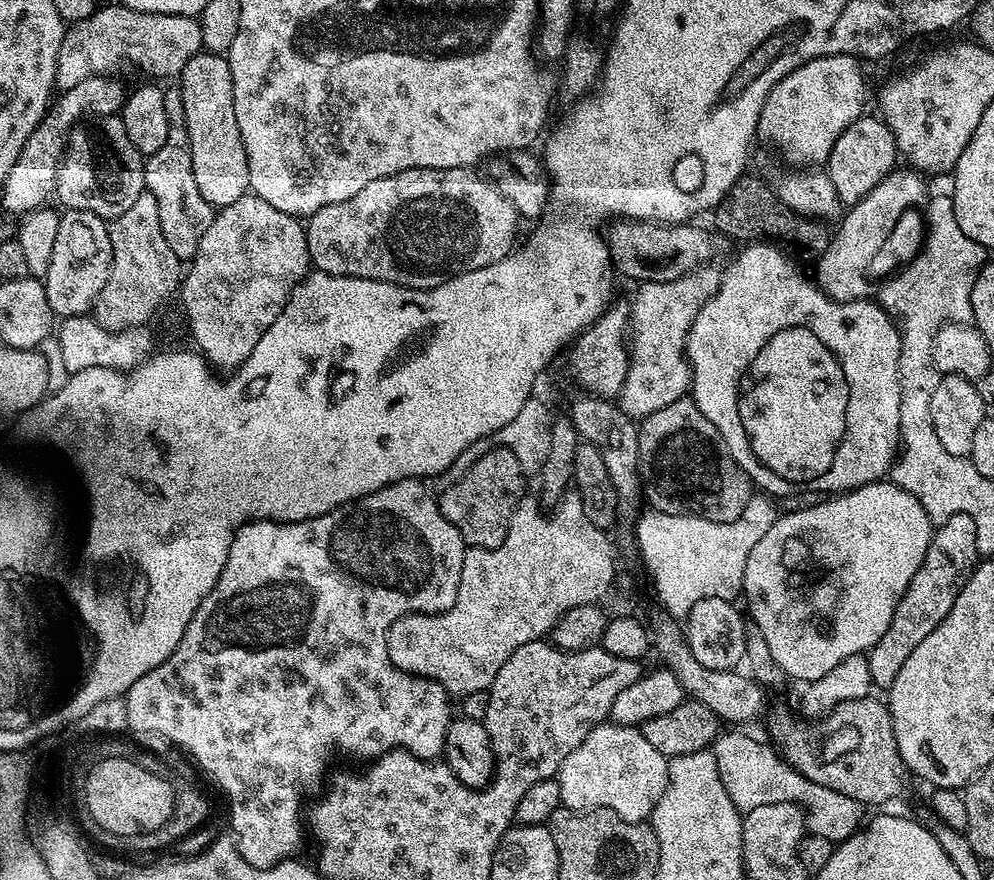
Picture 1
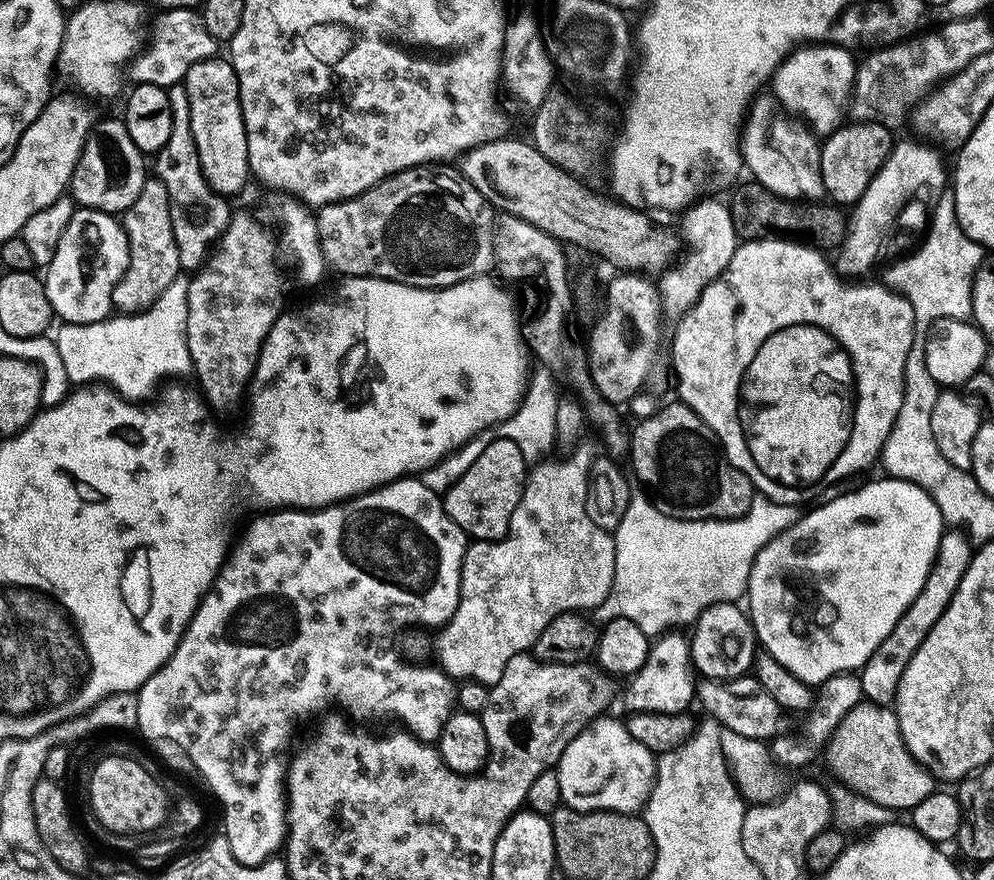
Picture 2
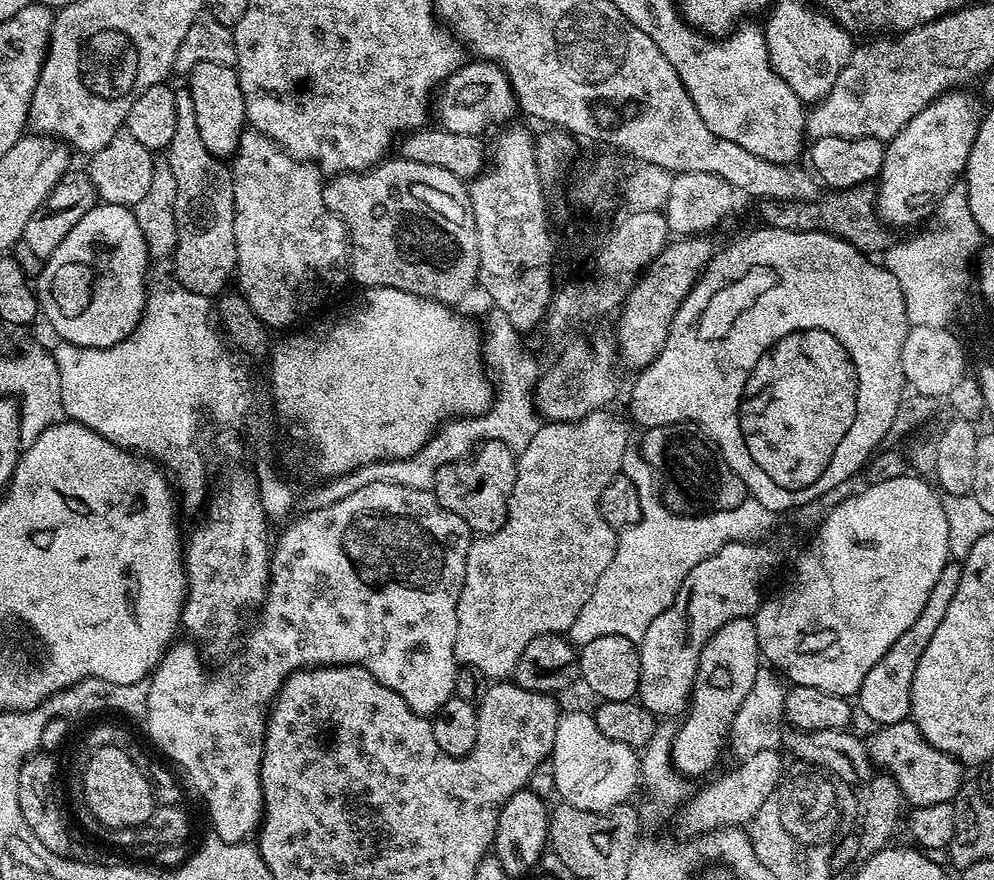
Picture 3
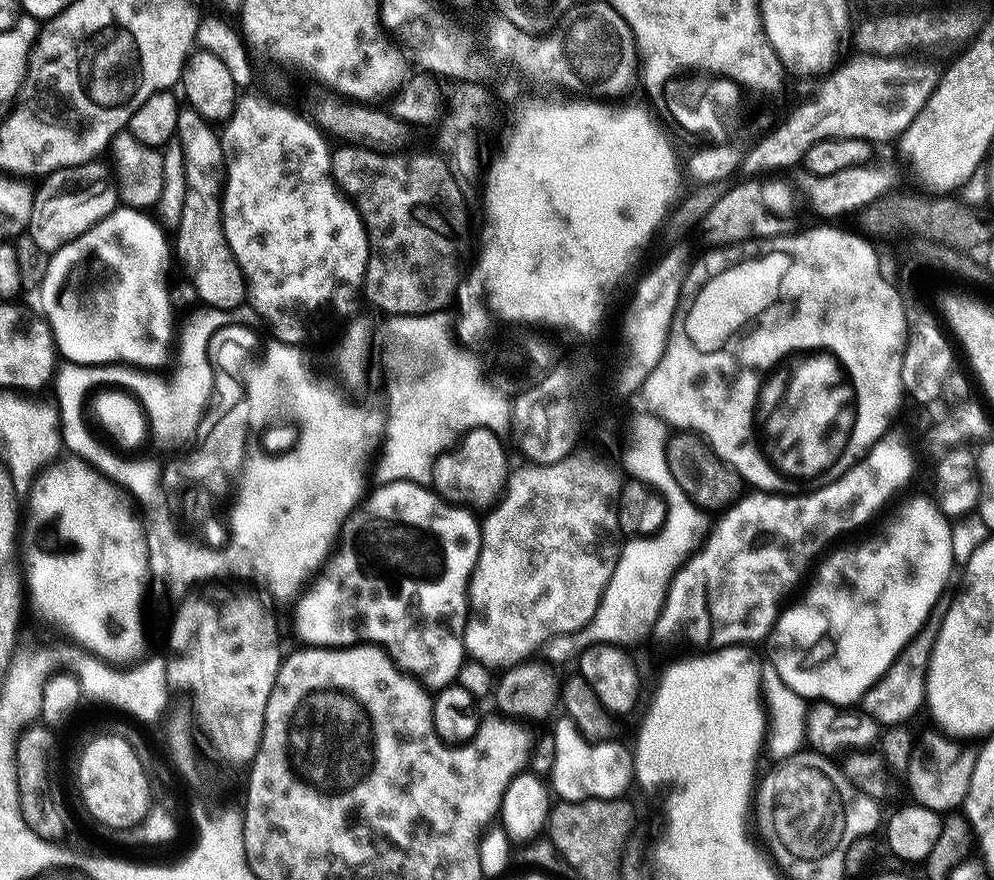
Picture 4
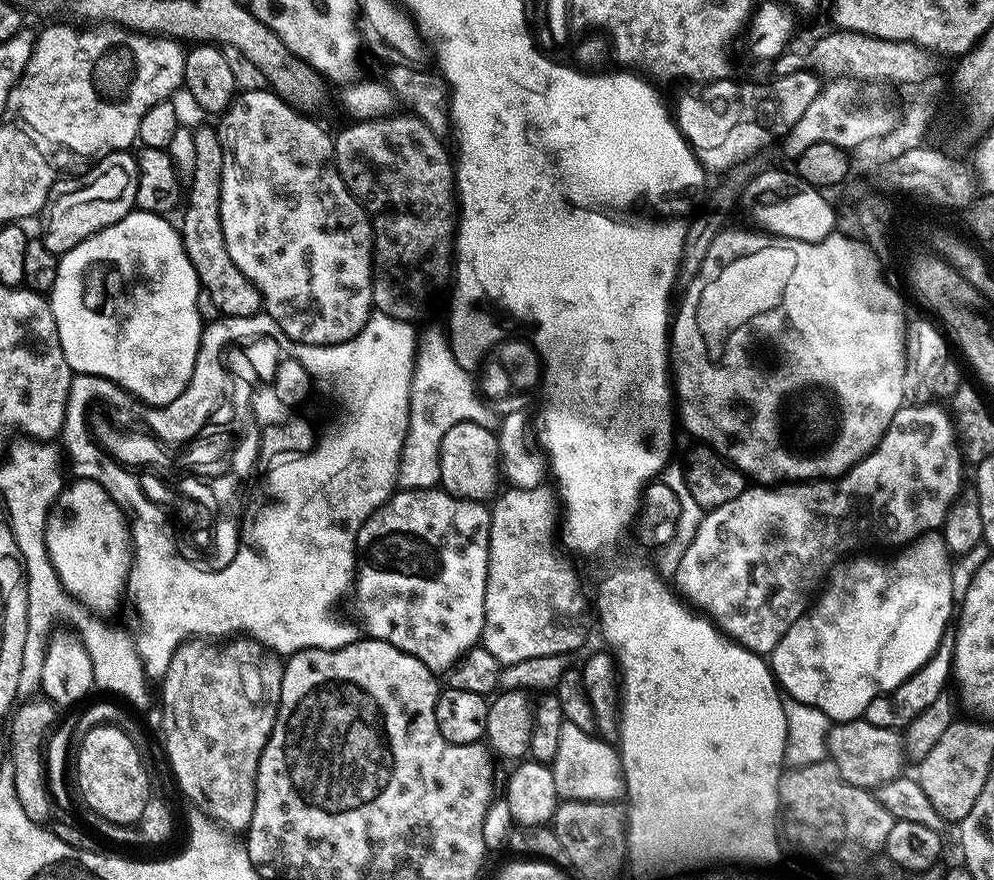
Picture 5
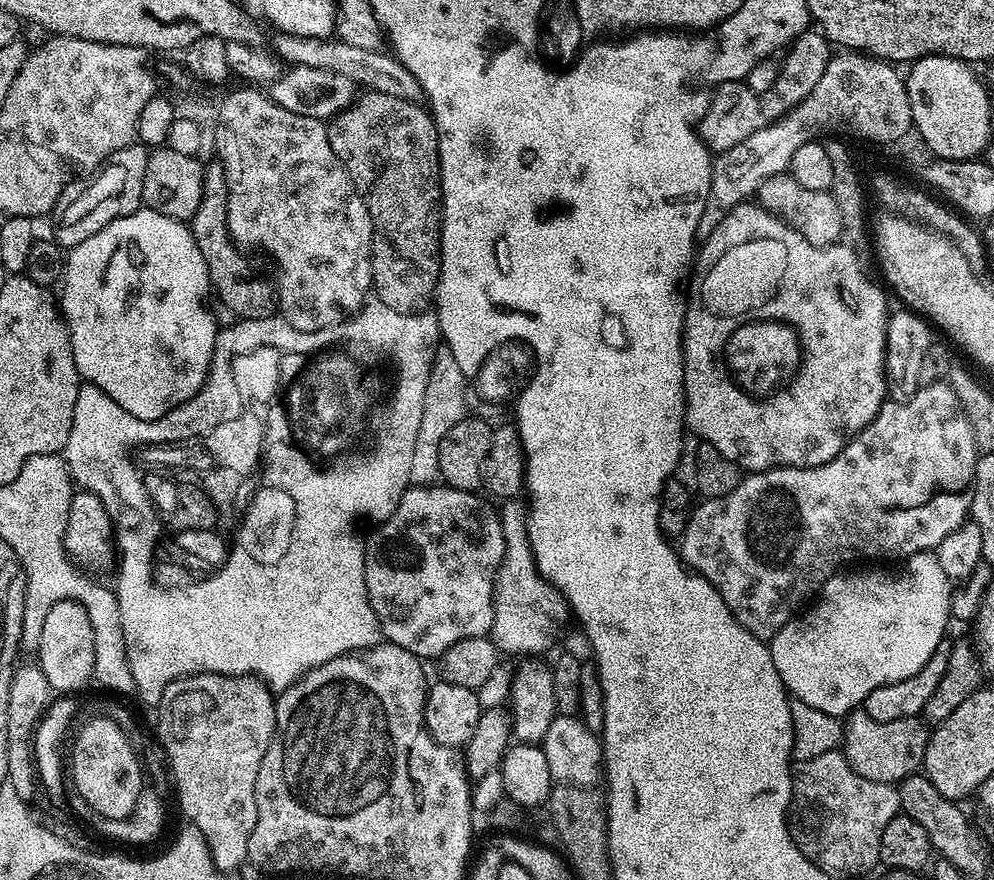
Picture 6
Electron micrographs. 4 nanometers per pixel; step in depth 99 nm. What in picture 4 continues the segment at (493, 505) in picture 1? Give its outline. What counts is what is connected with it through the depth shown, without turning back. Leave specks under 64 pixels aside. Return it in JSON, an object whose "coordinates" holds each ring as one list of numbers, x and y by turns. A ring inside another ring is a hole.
{"coordinates":[[471,429,459,439,458,443,447,452,443,452,433,464,431,487,436,495,447,500,449,504,458,504,469,510,488,510,503,496,510,475,508,456,504,453,504,440,488,429]]}

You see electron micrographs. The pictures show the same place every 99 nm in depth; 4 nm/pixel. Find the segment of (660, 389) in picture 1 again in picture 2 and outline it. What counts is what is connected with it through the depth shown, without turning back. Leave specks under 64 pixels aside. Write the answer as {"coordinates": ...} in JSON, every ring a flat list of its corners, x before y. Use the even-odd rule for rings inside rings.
{"coordinates":[[697,199,683,209,680,232,688,243,688,253,681,258,680,264,673,263,667,269,669,272,658,280,665,313,672,318,679,318,692,309,702,290,706,290,706,286,717,280,726,266,730,266,730,258,734,258,734,250,738,246,731,207,725,201,723,204,720,200,704,199]]}

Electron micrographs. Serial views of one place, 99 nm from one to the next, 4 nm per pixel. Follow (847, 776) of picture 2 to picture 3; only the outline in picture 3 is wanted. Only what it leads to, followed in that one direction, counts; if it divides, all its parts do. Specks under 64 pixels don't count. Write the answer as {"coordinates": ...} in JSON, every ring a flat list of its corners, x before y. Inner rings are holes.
{"coordinates":[[911,718,885,724,877,727,875,731,876,733,866,740,869,758,881,773,892,776,894,782,898,782,905,801,912,808,952,804,955,801,958,790,966,780,965,765,950,754,930,746,930,742,926,742,926,738]]}

